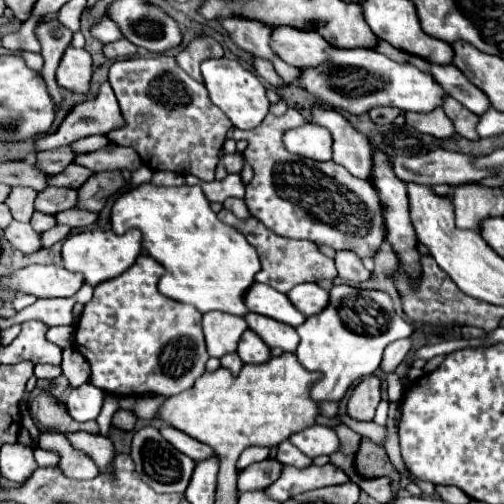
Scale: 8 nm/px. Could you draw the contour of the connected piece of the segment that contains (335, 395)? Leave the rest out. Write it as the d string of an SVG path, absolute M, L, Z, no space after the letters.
M339 284L333 286L329 294L329 306L321 314L307 318L297 328L301 338L297 348L299 362L305 366L305 370L323 374L323 378L311 386L311 400L315 402L343 400L353 384L371 376L379 368L387 344L399 338L409 338L415 332L413 324L395 314L393 302L385 292Z

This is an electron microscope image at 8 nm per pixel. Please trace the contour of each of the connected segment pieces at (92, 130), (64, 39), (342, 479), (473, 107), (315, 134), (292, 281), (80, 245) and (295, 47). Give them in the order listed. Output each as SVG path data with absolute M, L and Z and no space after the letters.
M109 82L101 84L99 96L95 100L87 100L77 104L59 130L55 134L45 134L41 140L37 140L37 150L55 150L61 146L69 146L75 140L93 136L93 134L107 134L115 128L121 128L125 124L121 108L117 104L117 98L113 94L113 88Z
M41 22L35 28L35 34L37 34L37 40L41 44L41 56L45 58L45 66L41 70L41 76L47 84L47 90L49 90L53 102L59 106L63 102L63 94L61 94L61 88L55 80L55 70L59 66L59 60L61 60L65 48L69 46L69 42L73 38L73 32L65 26L49 28L49 22Z
M313 464L307 468L283 466L279 480L275 484L271 484L265 492L271 498L283 502L283 500L289 500L291 496L297 496L301 492L323 488L323 486L339 486L339 484L345 484L347 480L349 480L349 476L333 464L325 464L325 466Z
M429 64L431 68L431 74L433 78L443 86L447 88L447 92L451 92L451 96L455 100L459 100L463 106L467 106L471 112L475 112L477 116L483 114L487 110L489 104L489 98L475 86L471 84L465 74L455 68L453 64L447 64L447 66L441 66L441 64Z
M311 122L301 128L293 128L285 132L283 142L287 150L297 156L319 160L319 162L331 160L331 144L333 144L331 134L325 128L315 126Z
M225 208L217 216L219 216L221 222L225 222L229 226L235 226L237 230L241 230L245 234L245 238L249 240L249 244L257 248L259 258L261 258L261 266L263 266L261 272L257 272L257 276L255 276L257 282L263 282L263 284L267 284L267 286L271 286L271 288L287 294L293 286L303 284L303 282L319 282L323 278L331 278L331 280L337 278L335 262L331 258L327 258L325 254L321 254L315 242L279 236L279 234L271 232L261 220L257 220L257 218L241 220L241 218L237 218L235 214L231 214Z
M87 230L69 236L63 242L63 262L69 272L81 272L85 276L85 282L91 286L97 286L105 280L121 276L127 268L131 268L137 260L137 256L143 252L141 244L141 232L129 230L123 236L111 232L111 230Z
M273 28L271 48L287 64L297 68L313 68L327 62L327 40L315 32L303 32L295 28Z

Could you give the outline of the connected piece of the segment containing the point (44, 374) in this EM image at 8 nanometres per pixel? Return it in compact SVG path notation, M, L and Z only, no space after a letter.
M35 366L35 376L37 378L47 378L47 380L53 380L53 378L57 378L57 376L61 376L63 374L63 370L61 370L61 366Z

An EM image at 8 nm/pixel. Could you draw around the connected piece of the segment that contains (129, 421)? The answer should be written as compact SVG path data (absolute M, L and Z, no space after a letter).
M117 410L115 416L113 416L113 426L119 428L119 430L125 430L125 432L133 430L135 428L135 422L137 420L135 420L135 416L129 410Z

